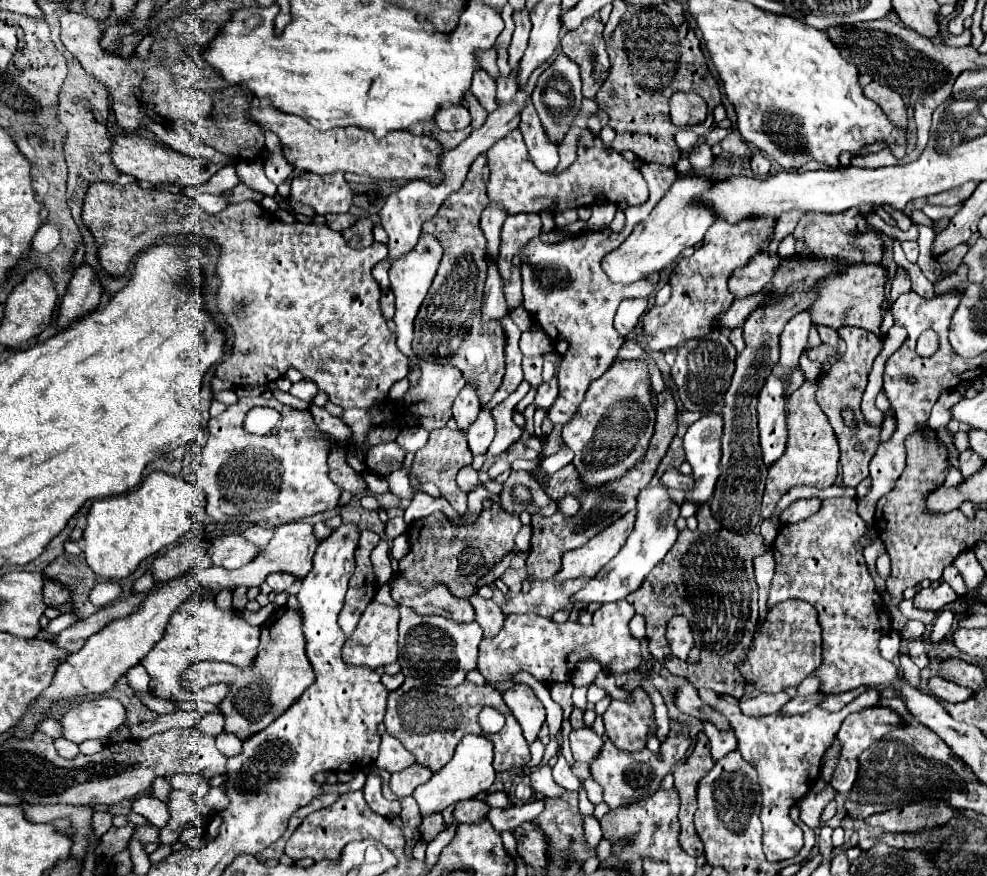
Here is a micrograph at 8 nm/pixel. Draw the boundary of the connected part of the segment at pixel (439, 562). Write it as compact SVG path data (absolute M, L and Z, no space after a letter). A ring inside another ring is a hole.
M493 504L491 508L481 512L479 522L471 528L455 530L441 512L419 518L409 528L407 538L411 544L411 552L403 560L399 560L401 574L409 582L417 582L423 588L433 588L437 582L445 584L449 592L453 592L453 596L457 598L469 598L477 588L477 582L495 566L495 562L501 560L507 552L515 550L515 536L521 528L521 522L517 516ZM473 576L477 576L477 580L473 580Z

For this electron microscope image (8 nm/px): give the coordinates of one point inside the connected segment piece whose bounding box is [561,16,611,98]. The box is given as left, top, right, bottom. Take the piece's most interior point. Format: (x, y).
(585, 46)

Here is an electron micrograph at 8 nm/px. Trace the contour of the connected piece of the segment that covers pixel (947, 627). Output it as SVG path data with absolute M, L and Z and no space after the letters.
M944 610L936 619L936 624L930 634L931 641L937 639L944 639L944 637L950 632L954 619L954 613L949 610Z

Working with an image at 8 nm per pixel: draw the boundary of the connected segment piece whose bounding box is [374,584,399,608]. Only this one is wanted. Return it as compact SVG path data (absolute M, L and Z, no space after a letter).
M388 584L378 585L377 590L374 600L387 606L399 607L399 604L397 604L391 597L390 586L388 586Z

